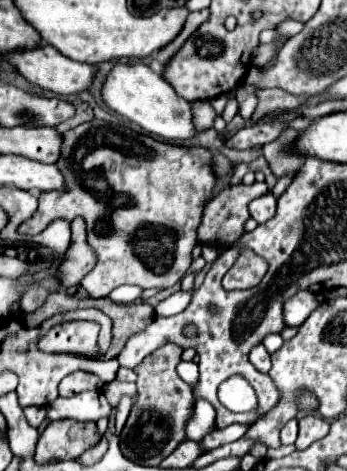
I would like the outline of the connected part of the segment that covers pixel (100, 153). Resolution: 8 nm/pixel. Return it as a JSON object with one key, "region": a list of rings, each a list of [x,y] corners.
{"region":[[[96,119],[64,133],[64,157],[60,157],[60,163],[56,165],[68,179],[68,193],[42,193],[36,215],[28,219],[28,223],[20,225],[20,233],[34,235],[54,219],[72,221],[78,215],[84,217],[88,225],[88,243],[96,249],[98,263],[80,285],[92,297],[106,297],[112,289],[124,283],[138,285],[142,289],[168,289],[186,275],[192,265],[192,249],[198,245],[198,227],[202,223],[204,207],[212,199],[212,191],[216,187],[210,151],[204,151],[202,147],[170,145],[128,127]]]}

